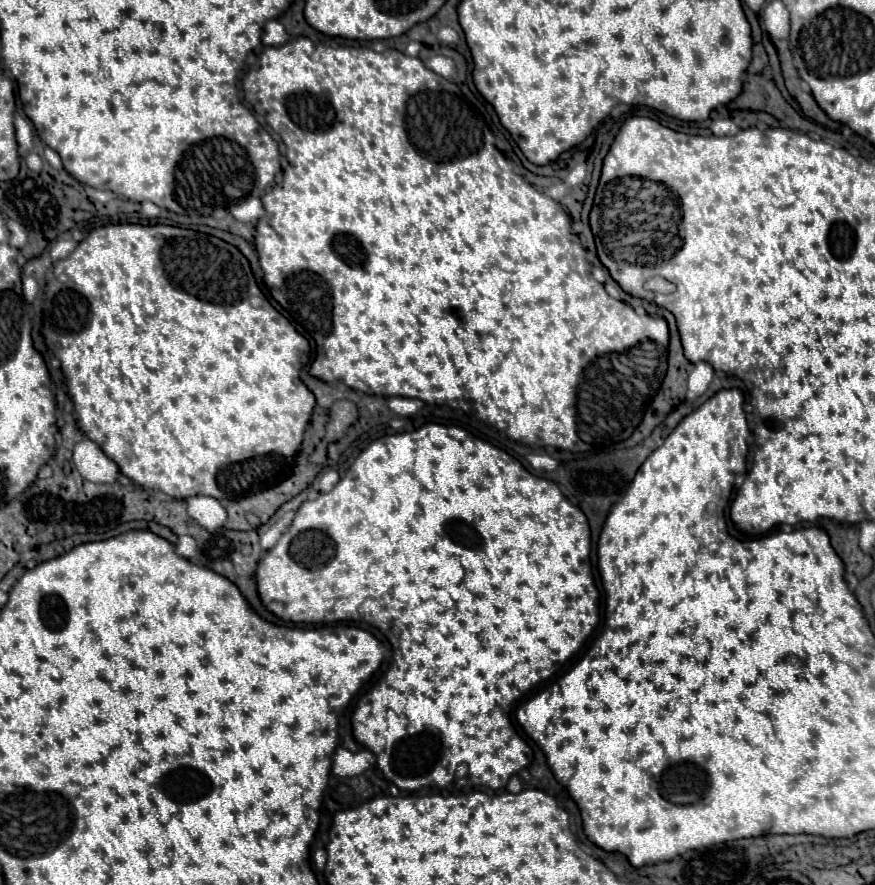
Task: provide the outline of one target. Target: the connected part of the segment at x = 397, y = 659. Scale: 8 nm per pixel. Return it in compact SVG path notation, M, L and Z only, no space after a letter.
M424 424L414 432L400 432L372 442L360 452L334 490L320 494L318 500L308 500L300 506L290 530L282 534L276 546L260 560L256 580L262 604L286 622L366 622L390 642L394 666L360 698L360 706L352 716L352 726L356 740L376 754L378 768L386 780L394 782L400 790L418 790L424 786L448 788L454 780L458 764L462 762L470 766L470 784L488 786L492 790L506 788L510 776L527 767L532 756L530 746L520 738L510 720L514 704L522 700L522 696L534 686L548 680L572 654L576 654L600 620L600 592L592 576L590 526L584 512L574 506L552 480L530 474L508 452L472 436L458 426Z

